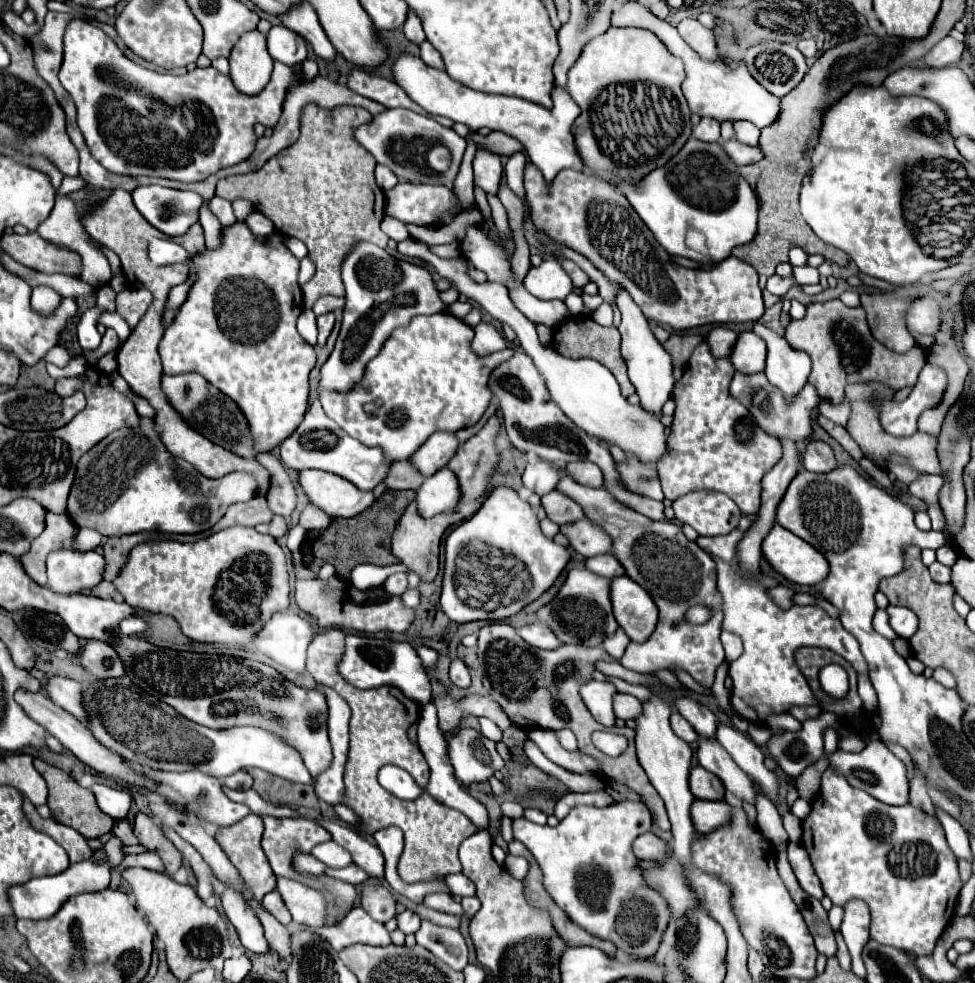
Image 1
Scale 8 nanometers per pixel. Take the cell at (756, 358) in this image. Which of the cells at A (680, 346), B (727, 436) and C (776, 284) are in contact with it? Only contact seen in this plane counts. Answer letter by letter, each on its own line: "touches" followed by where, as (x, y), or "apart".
A: apart
B: touches (731, 364)
C: apart

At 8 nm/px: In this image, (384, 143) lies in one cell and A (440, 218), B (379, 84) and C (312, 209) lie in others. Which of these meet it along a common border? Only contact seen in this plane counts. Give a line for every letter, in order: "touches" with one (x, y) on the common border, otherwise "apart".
A: touches (427, 184)
B: touches (408, 108)
C: touches (360, 144)

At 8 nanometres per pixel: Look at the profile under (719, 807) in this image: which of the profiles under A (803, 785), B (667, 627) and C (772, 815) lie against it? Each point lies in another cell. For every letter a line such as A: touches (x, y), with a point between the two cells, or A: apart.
A: apart
B: apart
C: apart

